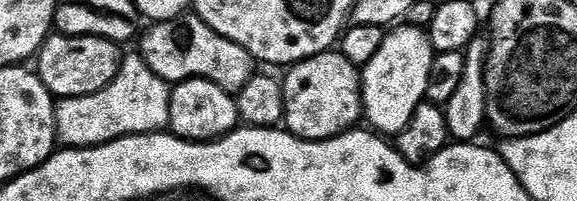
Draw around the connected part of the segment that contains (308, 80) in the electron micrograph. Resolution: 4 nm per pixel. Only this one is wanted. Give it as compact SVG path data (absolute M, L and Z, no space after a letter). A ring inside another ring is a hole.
M342 51L318 52L309 56L300 64L294 65L287 77L282 77L283 110L285 113L286 131L301 137L303 140L327 140L333 136L340 136L343 132L350 132L364 115L363 110L363 81L360 69L349 58L343 56Z

